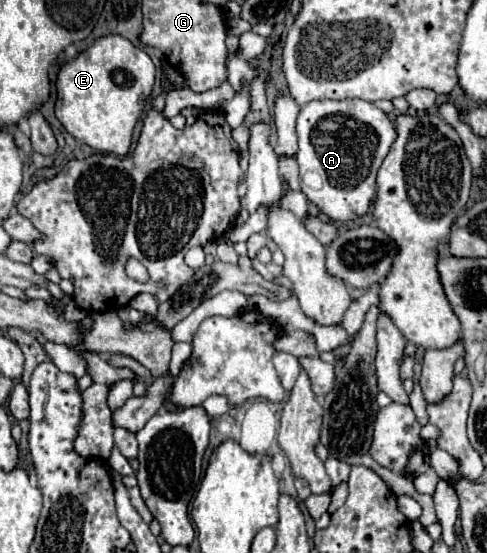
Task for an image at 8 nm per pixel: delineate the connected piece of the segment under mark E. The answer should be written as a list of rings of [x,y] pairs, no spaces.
[[[118,34],[102,36],[76,60],[66,62],[60,68],[56,80],[56,118],[68,134],[90,148],[126,156],[132,144],[134,126],[142,118],[146,100],[152,94],[154,80],[156,68],[144,50]]]

